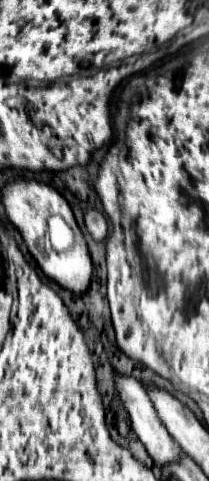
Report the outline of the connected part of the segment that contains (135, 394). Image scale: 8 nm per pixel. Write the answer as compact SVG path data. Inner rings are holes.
M114 372L114 386L120 396L120 402L128 412L134 434L146 446L152 460L156 464L166 464L166 460L178 460L182 450L172 440L172 436L168 436L160 420L156 420L156 412L142 384L128 374Z

